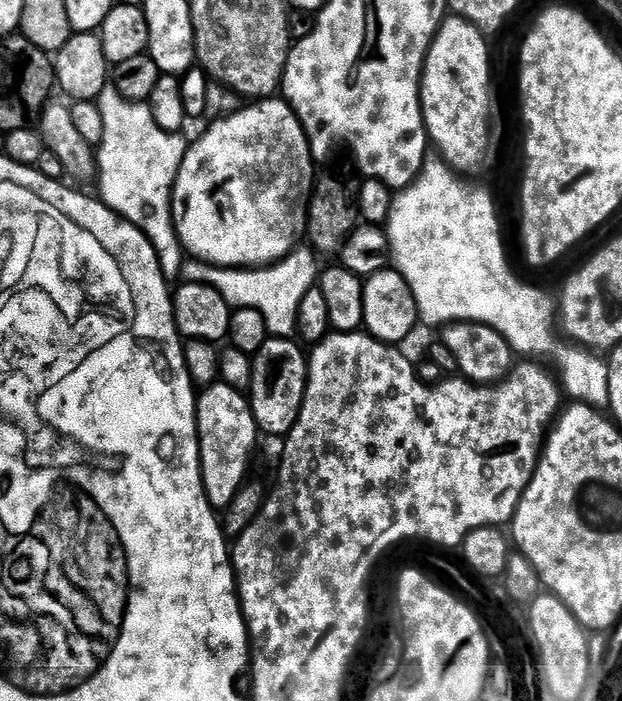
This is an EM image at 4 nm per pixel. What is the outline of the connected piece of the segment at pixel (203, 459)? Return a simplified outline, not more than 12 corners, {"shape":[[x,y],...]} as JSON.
{"shape":[[241,389],[196,398],[204,496],[236,500],[258,429]]}

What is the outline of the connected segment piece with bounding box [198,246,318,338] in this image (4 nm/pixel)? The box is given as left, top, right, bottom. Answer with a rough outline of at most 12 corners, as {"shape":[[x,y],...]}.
{"shape":[[311,247],[247,270],[198,276],[230,309],[258,310],[269,337],[297,335],[318,280]]}

